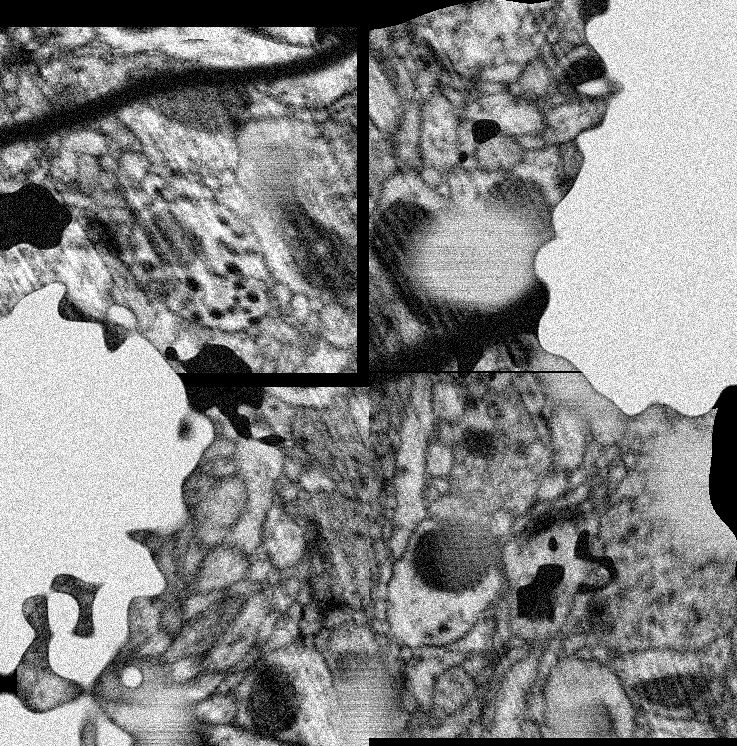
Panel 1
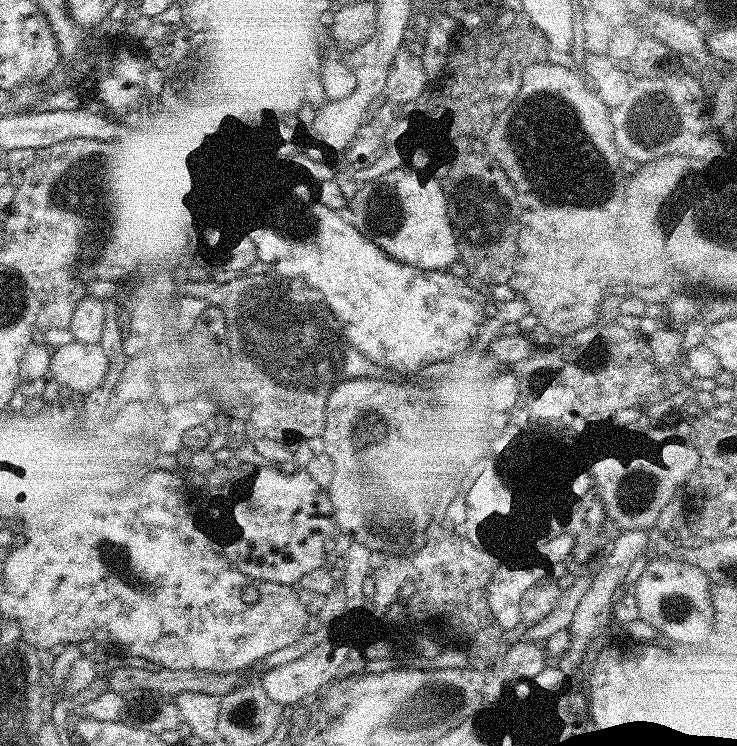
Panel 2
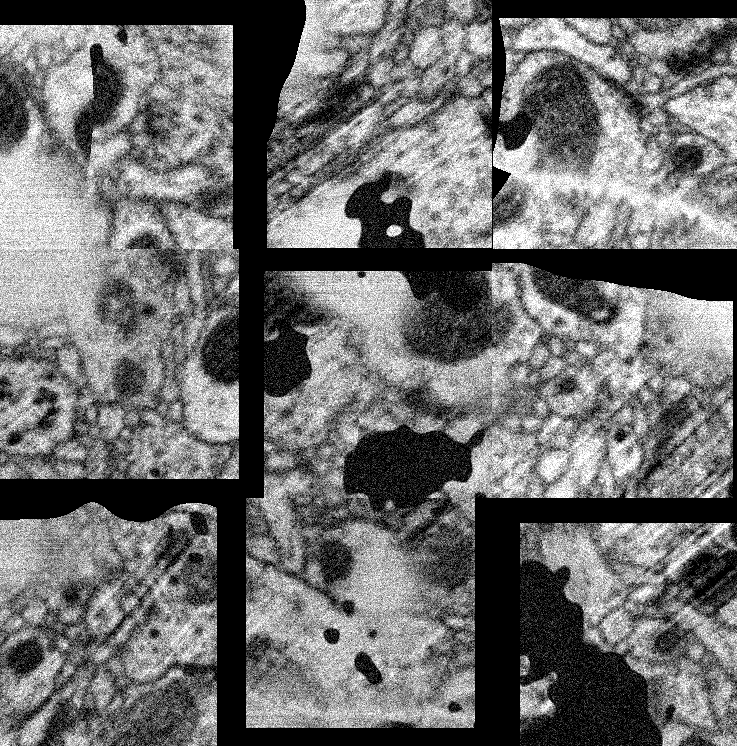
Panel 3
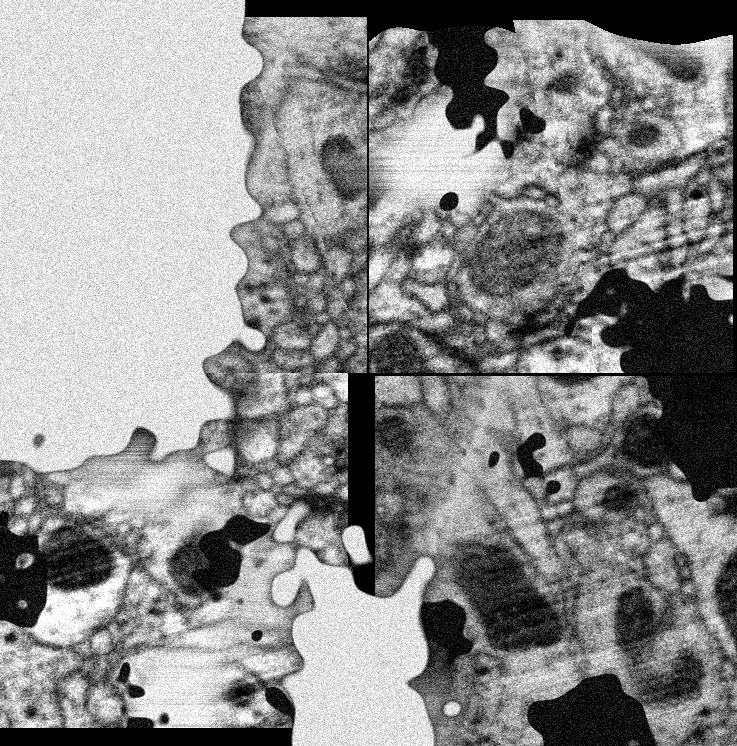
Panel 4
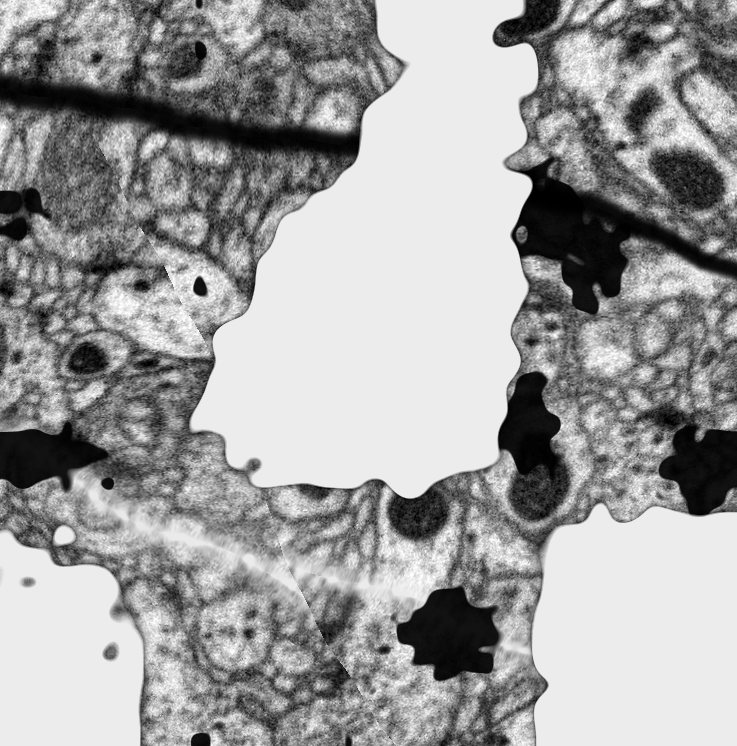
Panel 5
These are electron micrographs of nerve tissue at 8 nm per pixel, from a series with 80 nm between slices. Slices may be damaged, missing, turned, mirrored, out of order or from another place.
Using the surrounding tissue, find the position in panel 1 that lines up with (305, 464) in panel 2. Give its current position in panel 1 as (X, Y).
(220, 204)

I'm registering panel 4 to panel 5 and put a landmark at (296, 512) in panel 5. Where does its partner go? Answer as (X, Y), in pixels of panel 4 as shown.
(325, 210)

